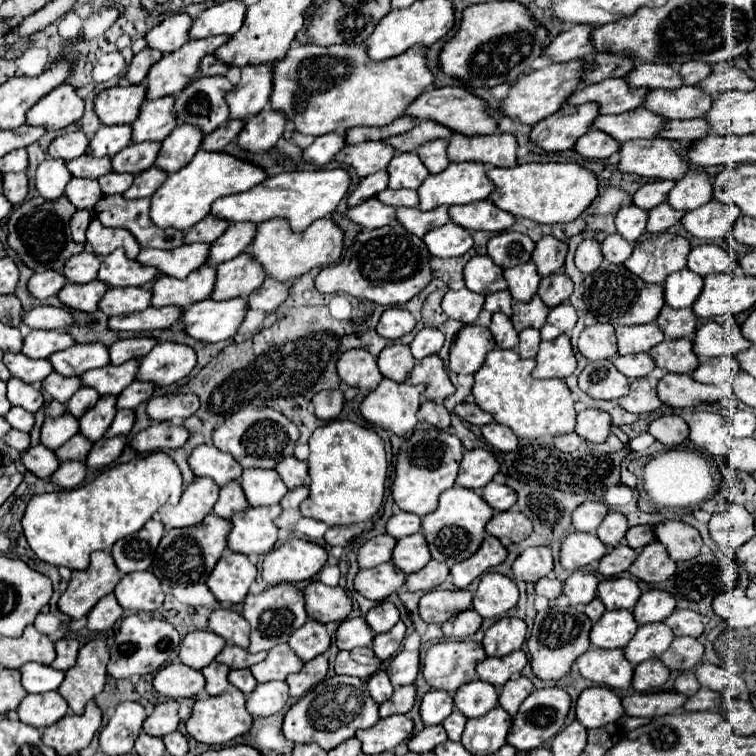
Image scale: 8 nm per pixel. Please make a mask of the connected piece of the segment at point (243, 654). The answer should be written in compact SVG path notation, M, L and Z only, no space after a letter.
M226 645L226 647L216 655L216 661L228 665L230 669L246 669L246 667L252 667L254 663L262 661L264 657L266 657L264 651L252 655L252 653L248 653L246 649L240 649L240 647L236 647L236 645Z

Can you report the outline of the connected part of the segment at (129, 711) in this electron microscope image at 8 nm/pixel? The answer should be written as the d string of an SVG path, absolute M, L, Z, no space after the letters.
M126 701L120 703L100 731L100 751L106 755L126 755L134 749L134 741L142 731L142 723L146 719L146 711L140 703Z

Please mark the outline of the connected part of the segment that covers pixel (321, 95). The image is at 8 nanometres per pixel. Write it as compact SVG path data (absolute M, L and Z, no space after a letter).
M298 45L290 47L286 57L276 61L274 65L274 85L270 95L270 107L282 115L286 115L288 121L294 123L296 131L304 135L326 135L326 133L344 133L352 127L384 127L400 117L400 111L416 99L416 95L422 93L422 89L430 87L434 77L426 67L426 57L418 47L408 49L404 55L398 55L396 59L384 59L384 63L372 63L368 59L368 53L362 45L358 47L320 47L320 45Z

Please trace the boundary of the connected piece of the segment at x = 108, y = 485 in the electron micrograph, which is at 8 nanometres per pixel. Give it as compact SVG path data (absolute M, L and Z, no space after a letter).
M158 451L124 465L114 465L82 487L34 495L26 507L22 529L38 559L56 567L64 565L72 571L84 571L90 565L90 553L110 549L118 539L140 531L158 507L164 503L176 505L180 495L180 469L164 451Z

